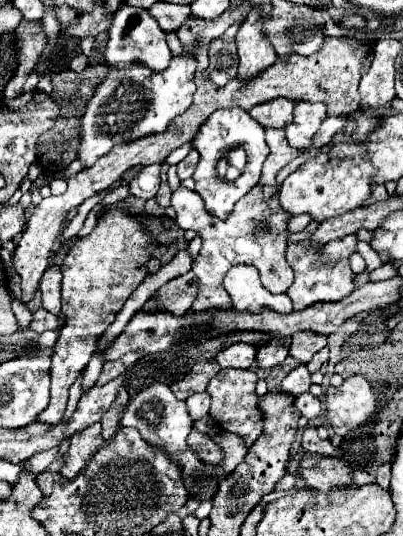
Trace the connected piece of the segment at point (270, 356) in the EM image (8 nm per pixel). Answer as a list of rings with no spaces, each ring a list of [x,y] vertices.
[[[270,335],[270,343],[264,345],[264,347],[258,347],[258,357],[256,357],[256,363],[258,367],[262,369],[272,369],[276,365],[280,365],[286,357],[288,357],[288,347],[280,345],[278,339],[280,335]]]

